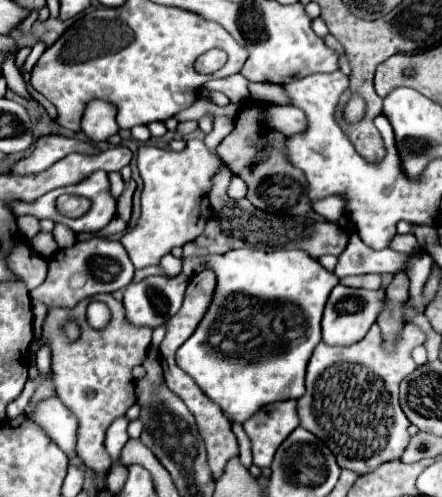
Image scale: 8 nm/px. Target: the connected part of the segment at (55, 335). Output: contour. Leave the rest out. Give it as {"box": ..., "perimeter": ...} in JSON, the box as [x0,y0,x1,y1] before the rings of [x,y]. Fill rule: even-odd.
{"box":[33,294,151,474],"perimeter":[[[97,294],[93,298],[81,300],[75,308],[51,308],[43,324],[43,336],[33,342],[33,352],[37,352],[43,338],[49,338],[53,352],[51,370],[57,396],[79,418],[77,452],[81,464],[95,474],[105,474],[113,464],[105,450],[105,435],[109,424],[115,418],[125,415],[135,404],[135,380],[131,370],[145,360],[147,348],[151,344],[151,332],[151,328],[133,328],[127,324],[123,304],[117,302],[111,294]],[[91,300],[101,300],[111,308],[111,322],[103,330],[91,328],[85,320],[85,308]],[[67,322],[77,322],[81,328],[81,334],[75,342],[71,342],[63,332]]]}

